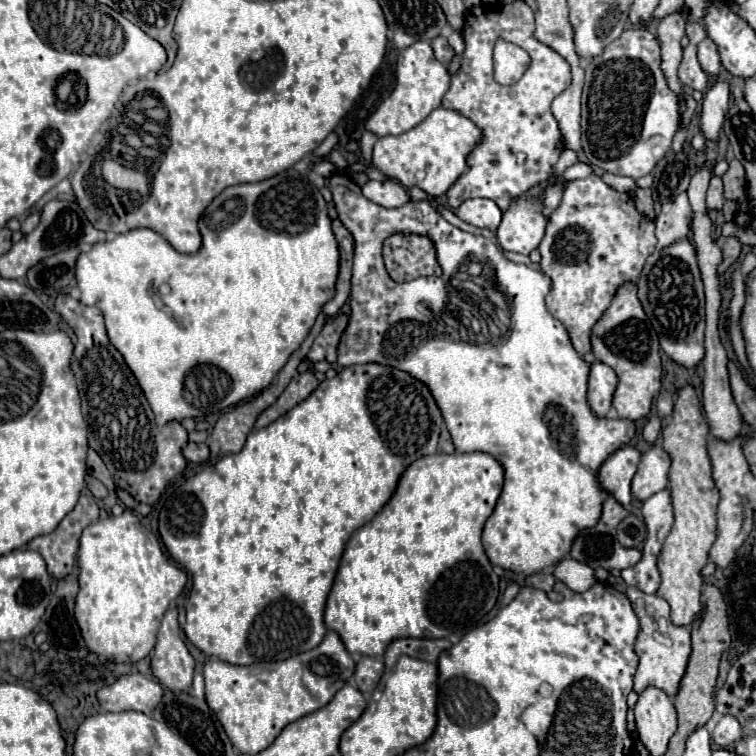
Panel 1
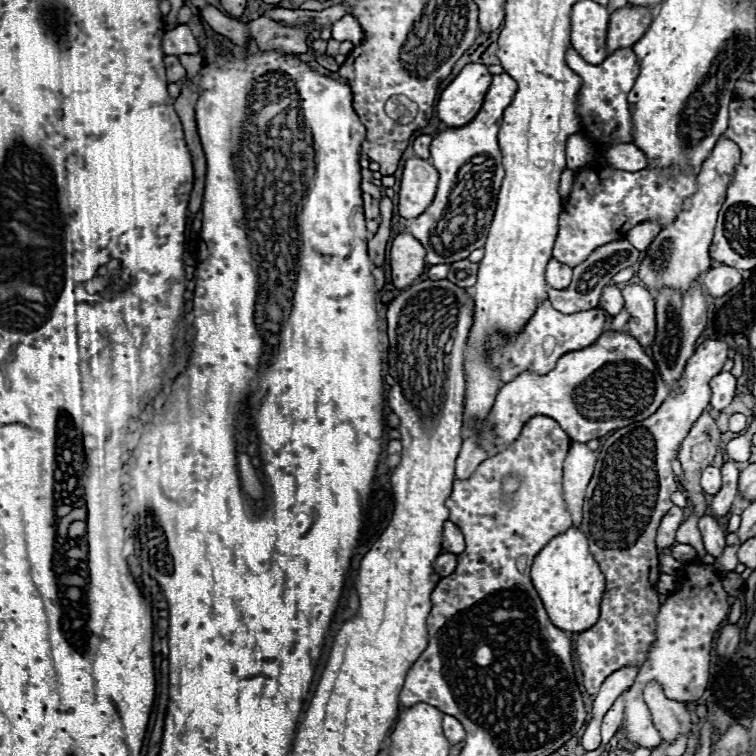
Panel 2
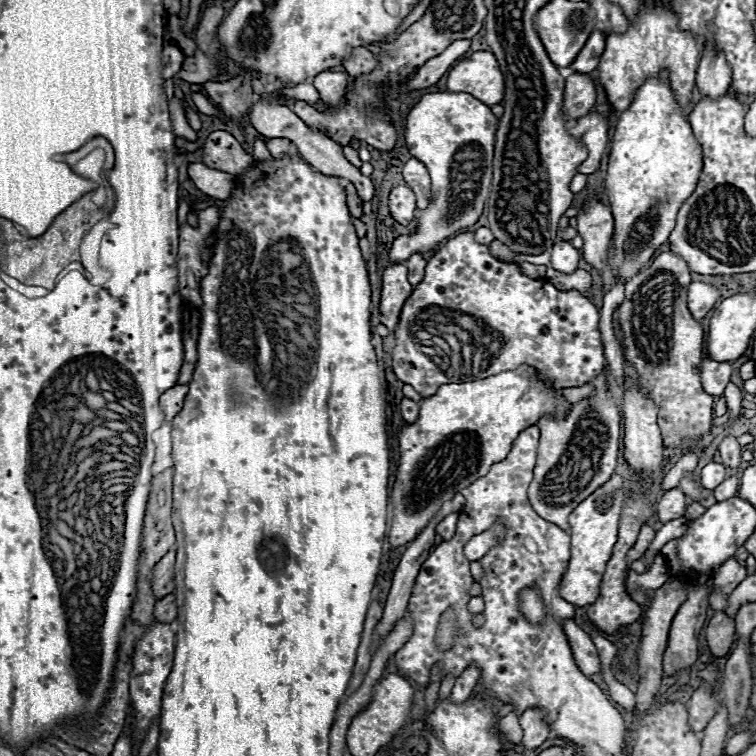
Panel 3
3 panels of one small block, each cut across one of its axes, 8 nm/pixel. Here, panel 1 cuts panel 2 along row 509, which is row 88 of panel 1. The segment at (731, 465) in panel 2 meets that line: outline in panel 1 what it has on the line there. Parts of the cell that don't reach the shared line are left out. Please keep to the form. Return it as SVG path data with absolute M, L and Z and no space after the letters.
M716 82L712 84L704 94L702 104L702 134L708 140L716 140L724 122L724 116L728 112L732 100L730 84L728 82Z

